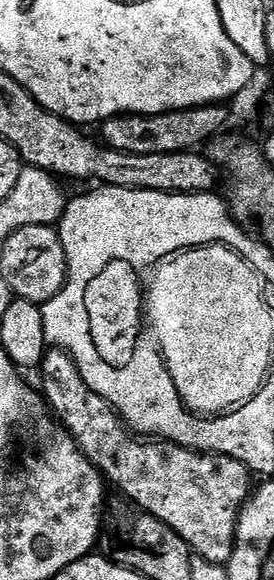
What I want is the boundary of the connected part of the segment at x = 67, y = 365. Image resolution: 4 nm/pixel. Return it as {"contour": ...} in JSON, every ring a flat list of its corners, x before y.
{"contour":[[47,350,37,367,37,374,43,379,41,395,54,419,67,429,68,434,75,440,75,445,85,454,85,458,89,458,92,466,103,473,112,485,115,483,132,500,128,501,136,509,150,512,158,520,165,522,165,526,181,534,181,538,185,538,194,555,218,564,226,564,231,559,235,549,239,511,243,509,253,491,253,474,244,464,228,456,193,452,190,448,182,448,176,444,148,442,146,439,136,438,124,427,109,402,105,402,105,398,93,394,93,390,85,386,70,352]]}

